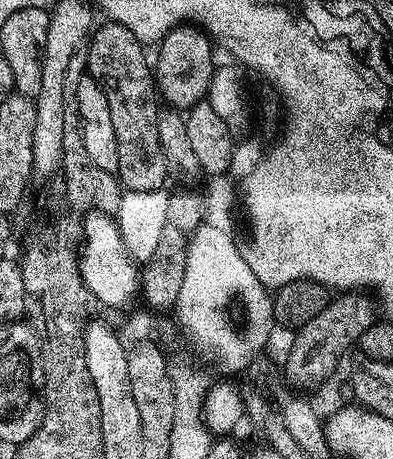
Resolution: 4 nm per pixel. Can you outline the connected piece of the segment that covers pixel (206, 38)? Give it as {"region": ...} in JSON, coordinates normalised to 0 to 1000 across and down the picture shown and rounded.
{"region":[[[466,52],[430,65],[399,94],[402,129],[389,129],[387,150],[397,194],[425,233],[471,244],[532,207],[534,176],[550,150],[542,105],[534,76],[494,52]]]}

